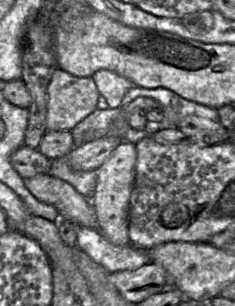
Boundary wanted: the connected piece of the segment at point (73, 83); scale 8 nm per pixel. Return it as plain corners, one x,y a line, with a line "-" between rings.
57,68
48,85
47,131
72,130
97,109
99,90
92,77
77,77

